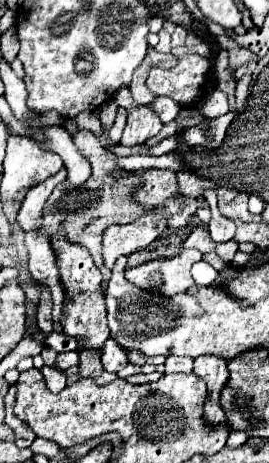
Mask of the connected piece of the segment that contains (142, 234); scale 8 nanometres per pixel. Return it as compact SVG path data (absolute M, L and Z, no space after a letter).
M162 213L144 215L128 225L110 225L102 233L102 257L104 265L112 269L120 255L130 255L148 247L162 231L166 229L166 221Z

